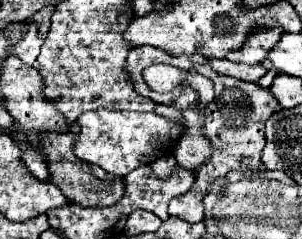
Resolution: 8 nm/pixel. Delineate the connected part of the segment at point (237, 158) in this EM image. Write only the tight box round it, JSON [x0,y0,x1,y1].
[126,46,278,222]

